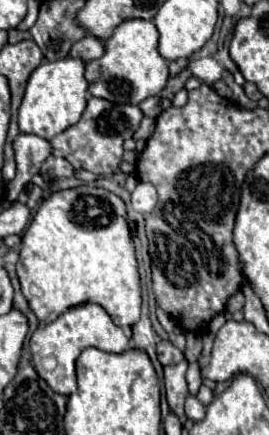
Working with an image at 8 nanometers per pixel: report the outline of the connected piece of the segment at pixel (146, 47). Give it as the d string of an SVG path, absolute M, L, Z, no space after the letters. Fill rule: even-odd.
M127 19L105 41L105 53L101 59L85 63L85 79L89 81L89 93L111 103L139 105L143 99L157 95L167 79L167 61L157 51L159 31L151 21Z

